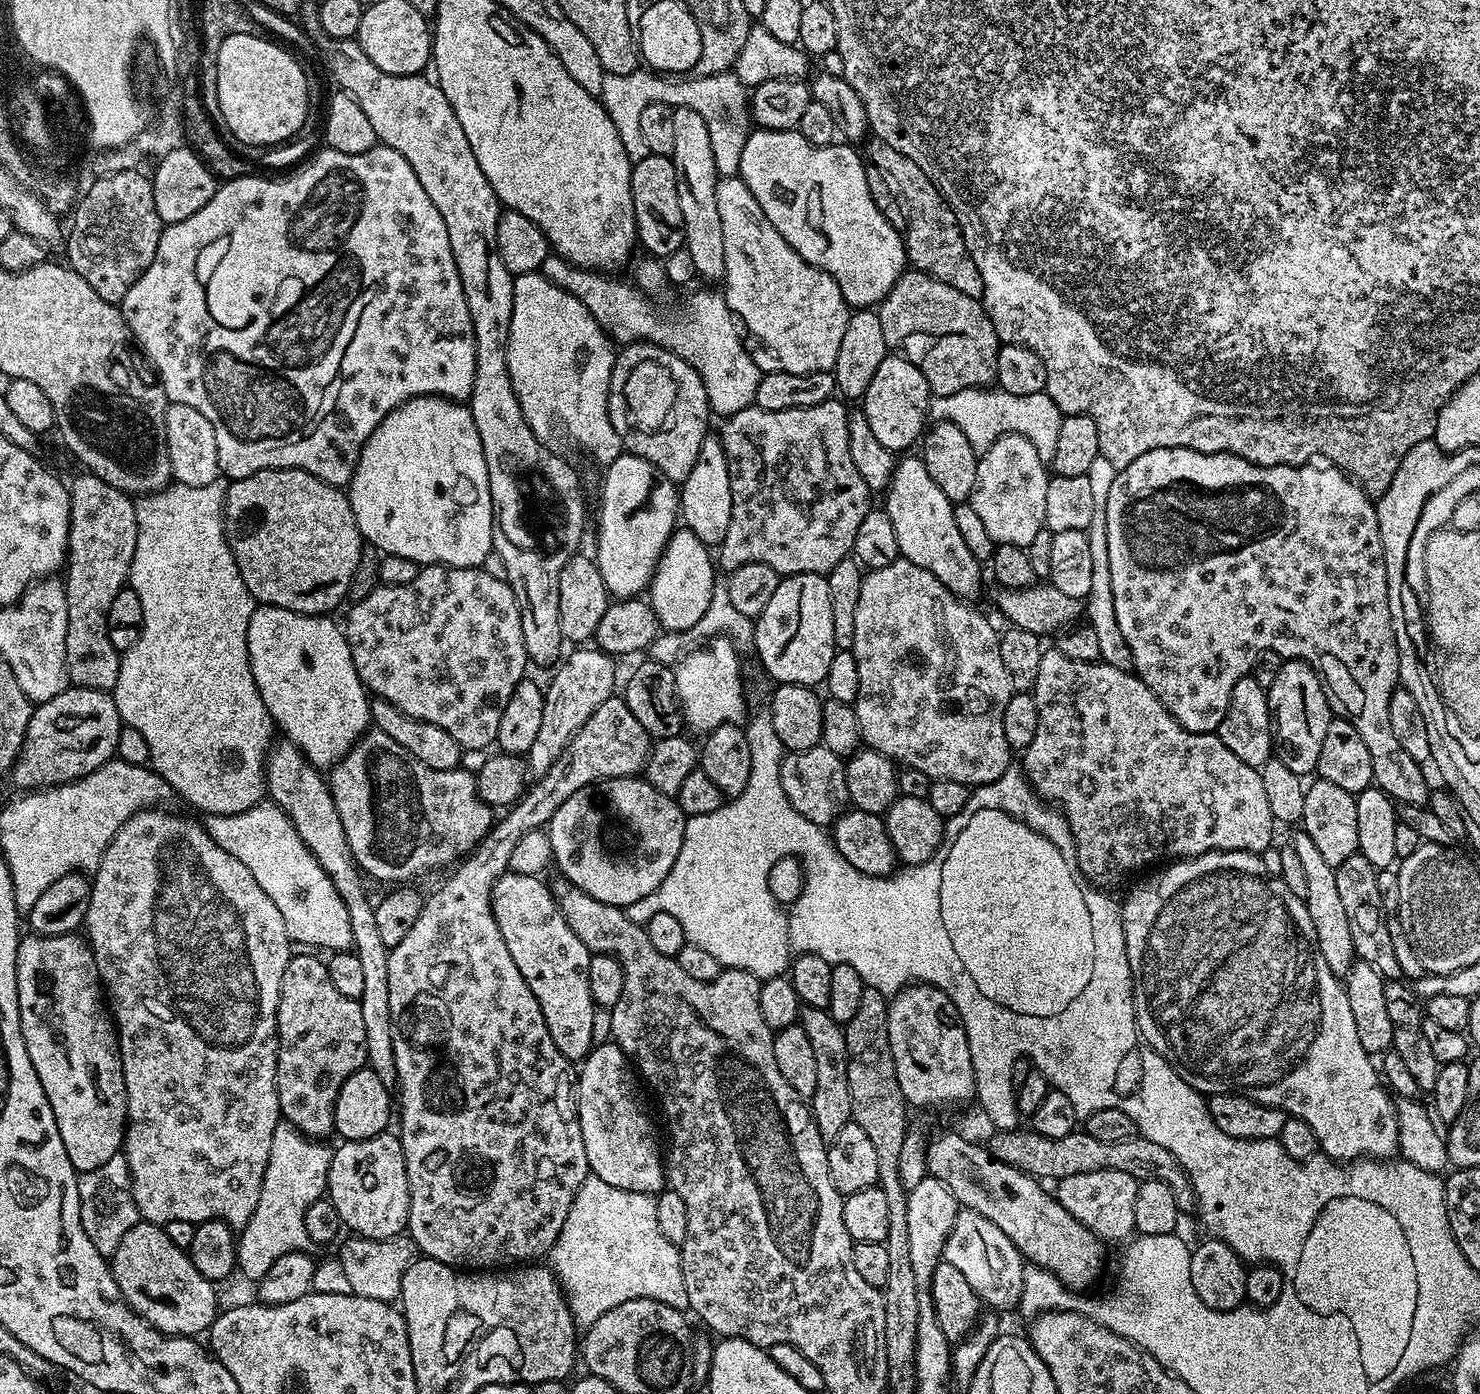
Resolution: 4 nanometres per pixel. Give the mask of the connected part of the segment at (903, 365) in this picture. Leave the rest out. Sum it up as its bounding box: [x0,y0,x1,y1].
[862,354,929,454]

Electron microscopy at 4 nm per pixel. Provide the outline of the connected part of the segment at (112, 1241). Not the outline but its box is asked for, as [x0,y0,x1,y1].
[77,1152,140,1257]

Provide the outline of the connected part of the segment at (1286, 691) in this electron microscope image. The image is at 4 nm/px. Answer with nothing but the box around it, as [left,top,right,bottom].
[1268,660,1334,778]

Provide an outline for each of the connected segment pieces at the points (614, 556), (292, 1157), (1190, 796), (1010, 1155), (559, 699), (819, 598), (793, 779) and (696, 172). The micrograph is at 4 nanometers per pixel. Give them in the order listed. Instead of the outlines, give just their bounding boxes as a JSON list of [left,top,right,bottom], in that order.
[[594,454,678,598],[236,1122,333,1282],[1022,650,1274,886],[986,1130,1195,1212],[526,646,618,778],[755,572,838,684],[780,746,849,826],[671,106,726,281]]

